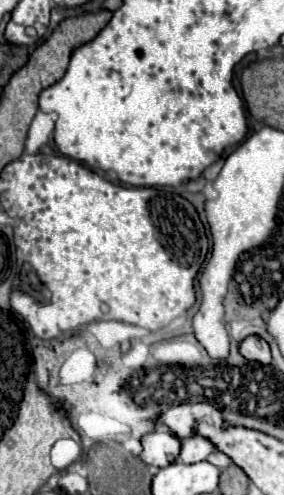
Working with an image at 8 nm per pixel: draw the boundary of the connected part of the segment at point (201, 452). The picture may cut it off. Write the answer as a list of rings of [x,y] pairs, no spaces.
[[[192,435],[182,439],[182,451],[178,459],[182,463],[198,463],[198,461],[204,461],[214,449],[216,449],[214,443],[210,443],[206,437]]]

